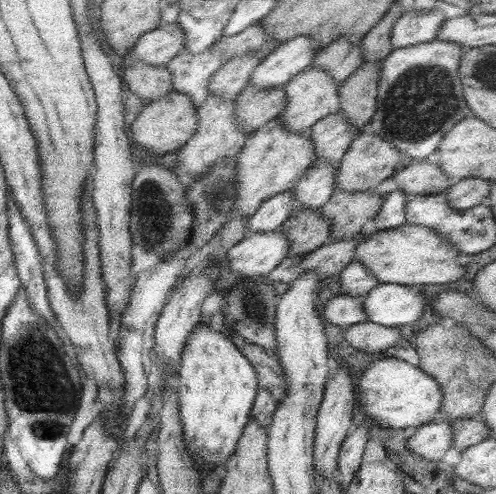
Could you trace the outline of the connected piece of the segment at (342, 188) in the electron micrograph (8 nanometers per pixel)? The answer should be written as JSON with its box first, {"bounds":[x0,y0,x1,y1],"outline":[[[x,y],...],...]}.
{"bounds":[317,129,402,242],"outline":[[[367,129],[360,131],[352,139],[336,167],[337,190],[330,195],[324,205],[317,209],[320,216],[324,216],[331,222],[328,242],[353,239],[359,234],[366,219],[374,217],[376,209],[383,203],[382,195],[390,194],[397,189],[392,173],[396,164],[402,159],[401,153],[388,143],[388,140],[370,133]]]}

